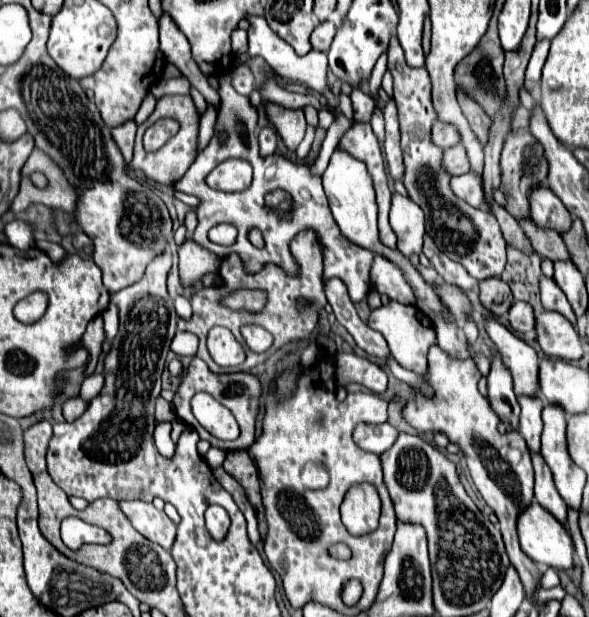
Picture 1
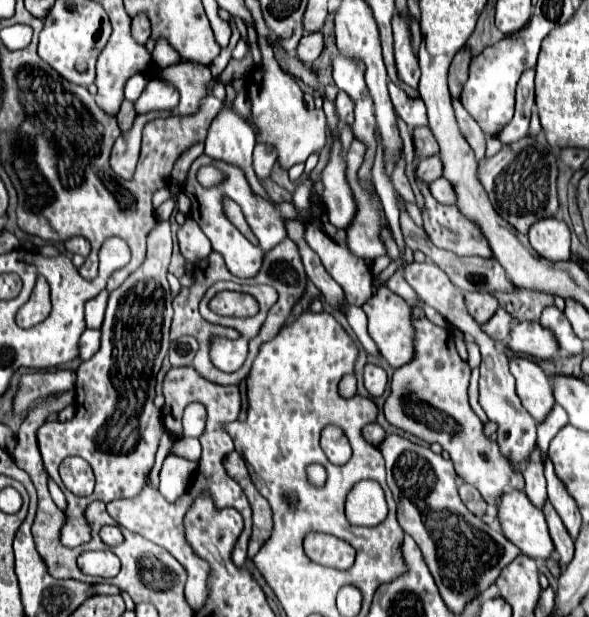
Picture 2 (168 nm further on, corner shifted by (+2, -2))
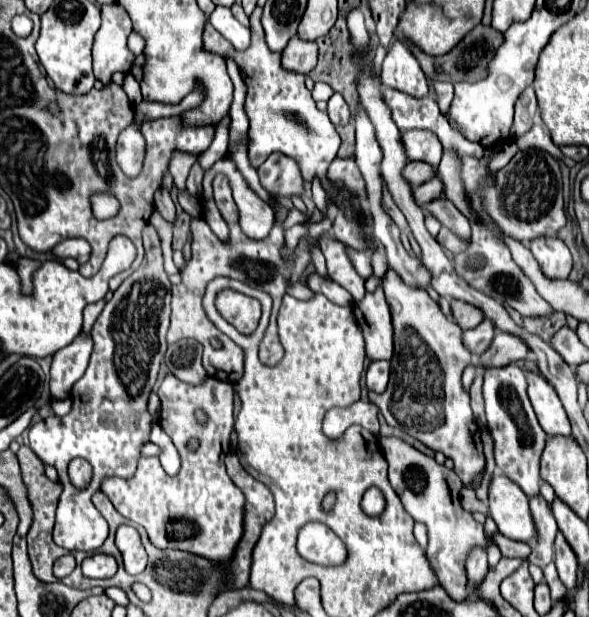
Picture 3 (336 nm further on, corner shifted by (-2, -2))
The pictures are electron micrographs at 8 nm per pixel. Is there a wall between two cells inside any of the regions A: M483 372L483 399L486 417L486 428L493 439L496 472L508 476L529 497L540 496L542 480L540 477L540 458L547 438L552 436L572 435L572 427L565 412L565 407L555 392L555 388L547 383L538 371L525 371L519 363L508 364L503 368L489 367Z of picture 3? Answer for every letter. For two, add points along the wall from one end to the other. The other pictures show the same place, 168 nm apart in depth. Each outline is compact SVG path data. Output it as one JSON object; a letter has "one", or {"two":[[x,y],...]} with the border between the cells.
{"A":{"two":[[526,371],[525,379],[530,404],[538,424],[549,435]]}}

